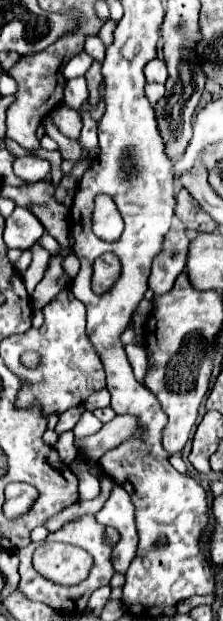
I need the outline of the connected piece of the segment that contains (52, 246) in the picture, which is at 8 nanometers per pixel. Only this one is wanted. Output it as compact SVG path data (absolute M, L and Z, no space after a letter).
M44 233L42 237L40 237L40 241L38 241L48 253L50 253L50 257L56 257L62 249L60 249L60 245L58 245L58 241L54 239L54 237L50 237L48 233Z

